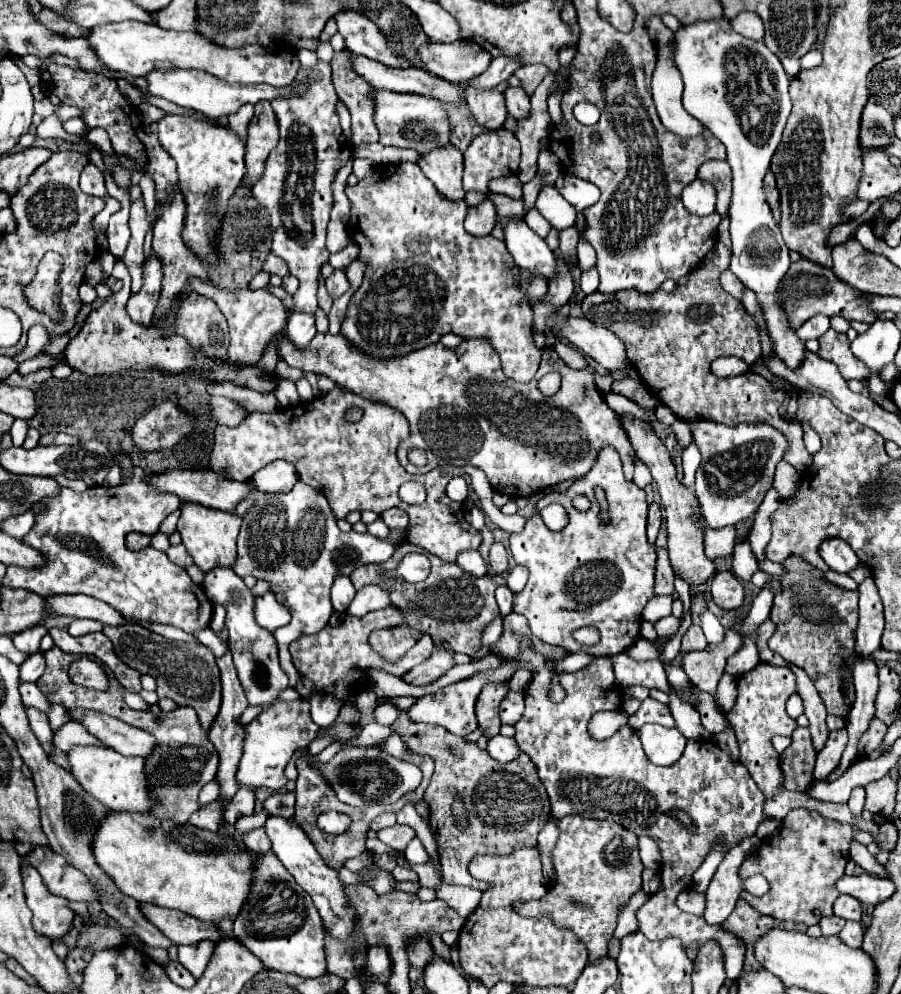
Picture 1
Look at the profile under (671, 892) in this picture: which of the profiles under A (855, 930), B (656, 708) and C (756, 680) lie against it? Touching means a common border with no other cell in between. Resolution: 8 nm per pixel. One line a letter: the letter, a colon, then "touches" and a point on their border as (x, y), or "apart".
A: apart
B: touches (631, 727)
C: touches (753, 779)

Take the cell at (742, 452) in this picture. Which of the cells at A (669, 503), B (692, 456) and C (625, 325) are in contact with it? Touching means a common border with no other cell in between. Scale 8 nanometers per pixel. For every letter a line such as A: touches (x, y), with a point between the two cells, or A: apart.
A: touches (697, 501)
B: touches (699, 463)
C: touches (748, 422)

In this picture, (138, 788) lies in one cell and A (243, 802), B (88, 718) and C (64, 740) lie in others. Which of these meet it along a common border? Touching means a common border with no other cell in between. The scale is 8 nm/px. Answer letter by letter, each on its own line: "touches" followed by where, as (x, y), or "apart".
A: apart
B: touches (124, 755)
C: touches (86, 745)

